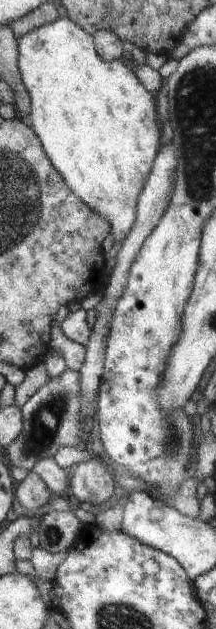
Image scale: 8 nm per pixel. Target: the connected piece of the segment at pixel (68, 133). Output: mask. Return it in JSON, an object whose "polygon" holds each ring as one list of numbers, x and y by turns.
{"polygon":[[68,17,38,27,16,40,18,68,31,100,31,127,68,188,109,222,114,245,119,247,136,222,138,197,161,146,162,123,155,110,156,99,137,79,126,58,101,59,94,48,94,37]]}

